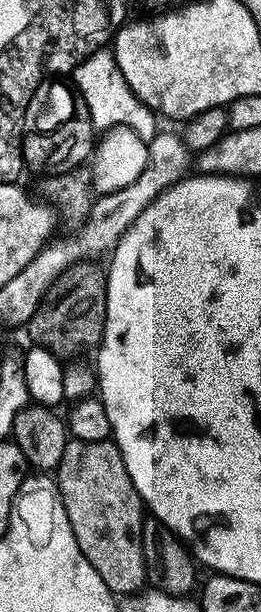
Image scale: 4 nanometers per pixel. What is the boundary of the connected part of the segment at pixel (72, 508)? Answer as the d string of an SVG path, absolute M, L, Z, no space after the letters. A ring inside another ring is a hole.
M69 440L66 451L62 451L59 467L54 471L54 480L62 495L62 503L66 507L66 515L70 519L70 527L74 531L74 539L78 539L78 547L82 547L82 555L90 559L90 567L98 571L100 583L108 588L109 594L131 595L141 592L146 585L146 566L142 551L142 527L146 516L146 506L140 500L138 491L130 479L130 471L126 471L126 463L122 459L122 451L116 442Z

